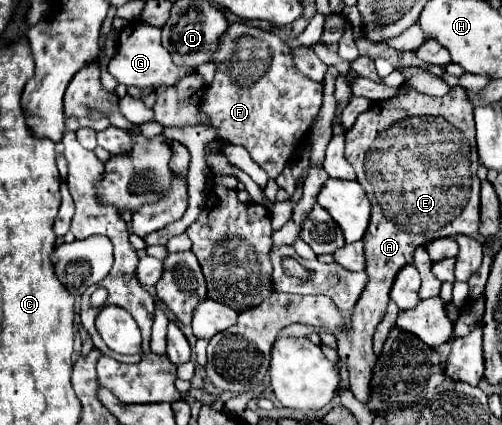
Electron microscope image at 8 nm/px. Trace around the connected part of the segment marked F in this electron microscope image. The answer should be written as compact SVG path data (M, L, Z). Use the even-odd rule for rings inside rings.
M232 23L222 33L220 47L212 53L210 63L216 65L216 75L200 99L200 109L208 117L208 125L218 131L216 139L244 147L250 157L270 175L270 179L276 179L288 161L298 153L322 105L322 85L302 75L292 57L292 49L278 35L246 23Z

